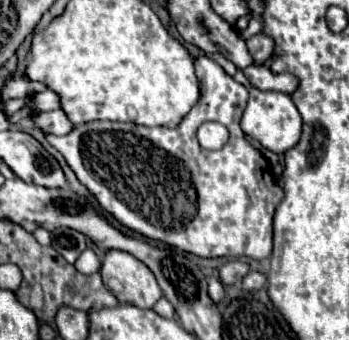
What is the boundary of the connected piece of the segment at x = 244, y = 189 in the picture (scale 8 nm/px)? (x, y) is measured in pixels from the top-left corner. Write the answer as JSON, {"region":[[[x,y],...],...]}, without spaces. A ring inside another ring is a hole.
{"region":[[[208,55],[196,57],[194,67],[200,83],[200,99],[178,127],[144,127],[132,121],[90,121],[74,127],[68,135],[48,135],[48,141],[64,155],[76,177],[92,191],[98,203],[128,229],[198,257],[270,257],[272,217],[284,193],[274,183],[268,161],[250,145],[240,129],[240,117],[248,103],[248,89],[226,75]],[[206,121],[222,123],[230,131],[228,143],[218,151],[202,149],[198,143],[196,131]]]}

